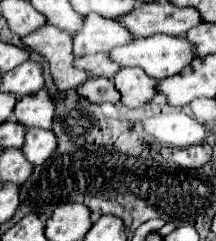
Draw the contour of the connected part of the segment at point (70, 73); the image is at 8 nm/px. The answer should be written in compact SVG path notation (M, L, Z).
M44 26L36 32L20 38L22 46L30 48L32 52L40 54L48 66L50 74L54 78L54 84L58 90L70 90L80 86L84 80L88 80L88 72L78 70L72 66L72 34L58 30L56 26Z

